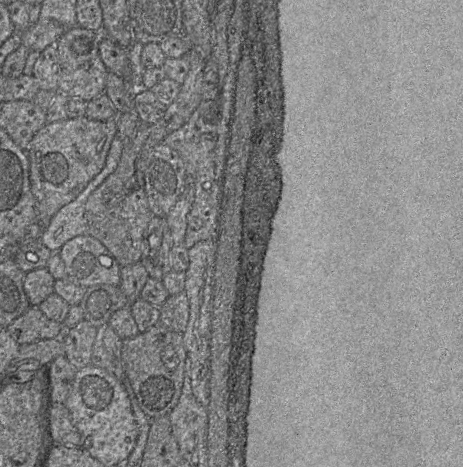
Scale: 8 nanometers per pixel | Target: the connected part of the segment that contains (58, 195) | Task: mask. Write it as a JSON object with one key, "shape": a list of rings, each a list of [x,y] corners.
{"shape":[[[88,117],[66,118],[47,123],[32,138],[25,150],[29,161],[29,180],[36,200],[37,216],[24,241],[40,240],[43,229],[64,205],[74,200],[103,168],[113,139],[117,118],[96,121]]]}

